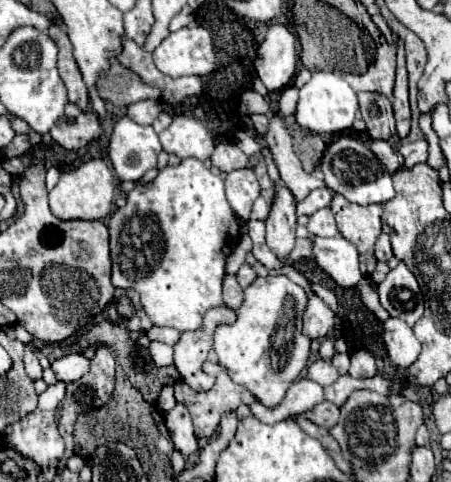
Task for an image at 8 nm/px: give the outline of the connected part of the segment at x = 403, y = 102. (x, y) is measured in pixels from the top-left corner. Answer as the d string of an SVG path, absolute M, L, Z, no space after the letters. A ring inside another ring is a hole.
M397 40L397 80L393 88L393 112L397 120L397 134L399 138L405 138L409 134L411 110L409 110L409 96L407 96L407 70L405 70L403 40Z

